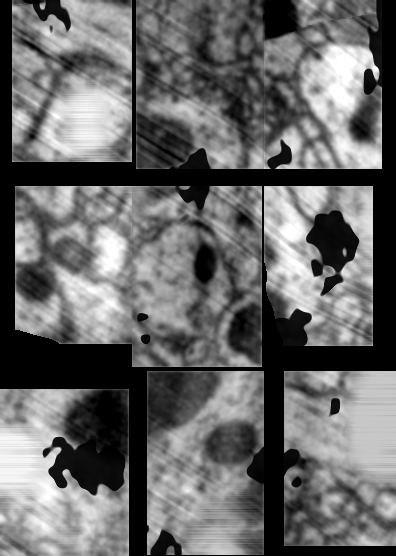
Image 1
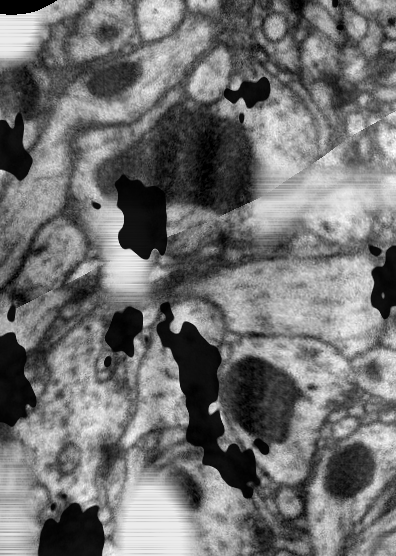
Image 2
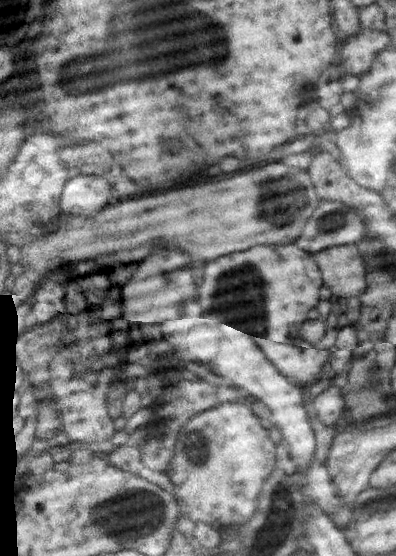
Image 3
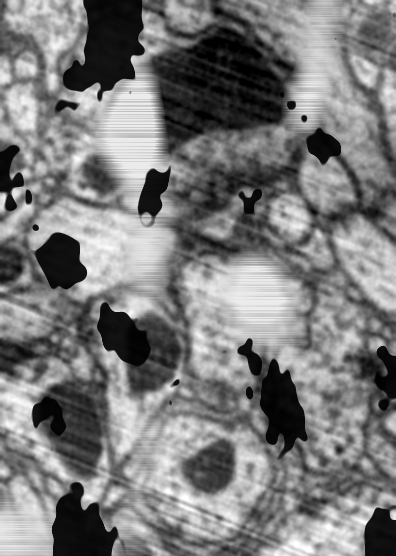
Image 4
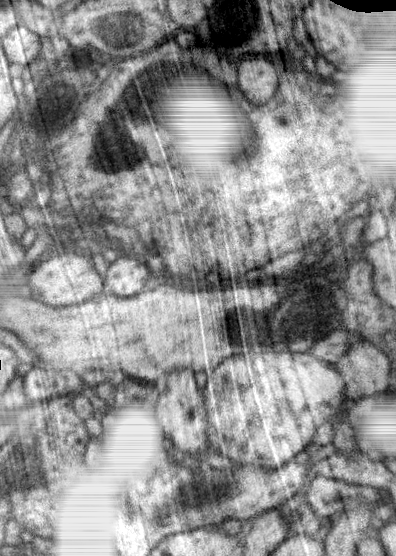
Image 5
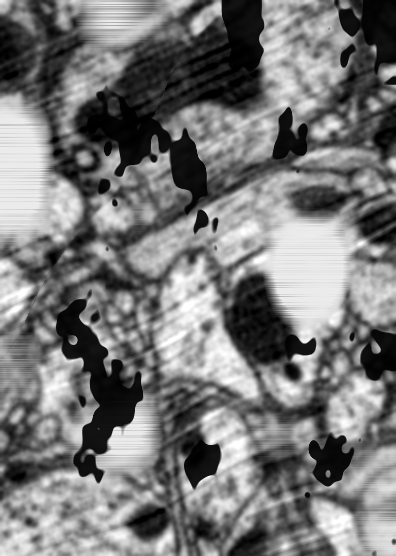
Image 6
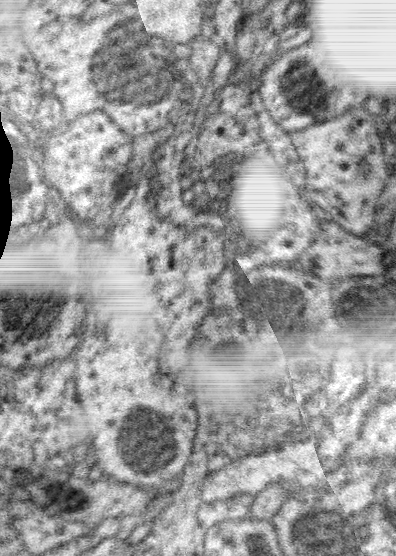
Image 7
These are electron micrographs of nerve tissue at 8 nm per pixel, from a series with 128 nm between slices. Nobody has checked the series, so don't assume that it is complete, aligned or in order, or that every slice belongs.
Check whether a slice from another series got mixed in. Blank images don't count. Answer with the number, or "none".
7

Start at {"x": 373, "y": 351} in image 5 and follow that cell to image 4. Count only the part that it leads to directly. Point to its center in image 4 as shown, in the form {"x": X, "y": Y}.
{"x": 23, "y": 318}

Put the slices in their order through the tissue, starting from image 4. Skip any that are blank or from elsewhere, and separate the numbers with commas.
4, 2, 6, 3, 1, 5

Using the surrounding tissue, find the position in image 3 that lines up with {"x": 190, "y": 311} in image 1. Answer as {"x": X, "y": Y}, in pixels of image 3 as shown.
{"x": 210, "y": 497}

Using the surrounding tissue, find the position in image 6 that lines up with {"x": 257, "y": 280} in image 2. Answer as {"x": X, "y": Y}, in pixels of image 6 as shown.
{"x": 241, "y": 203}

